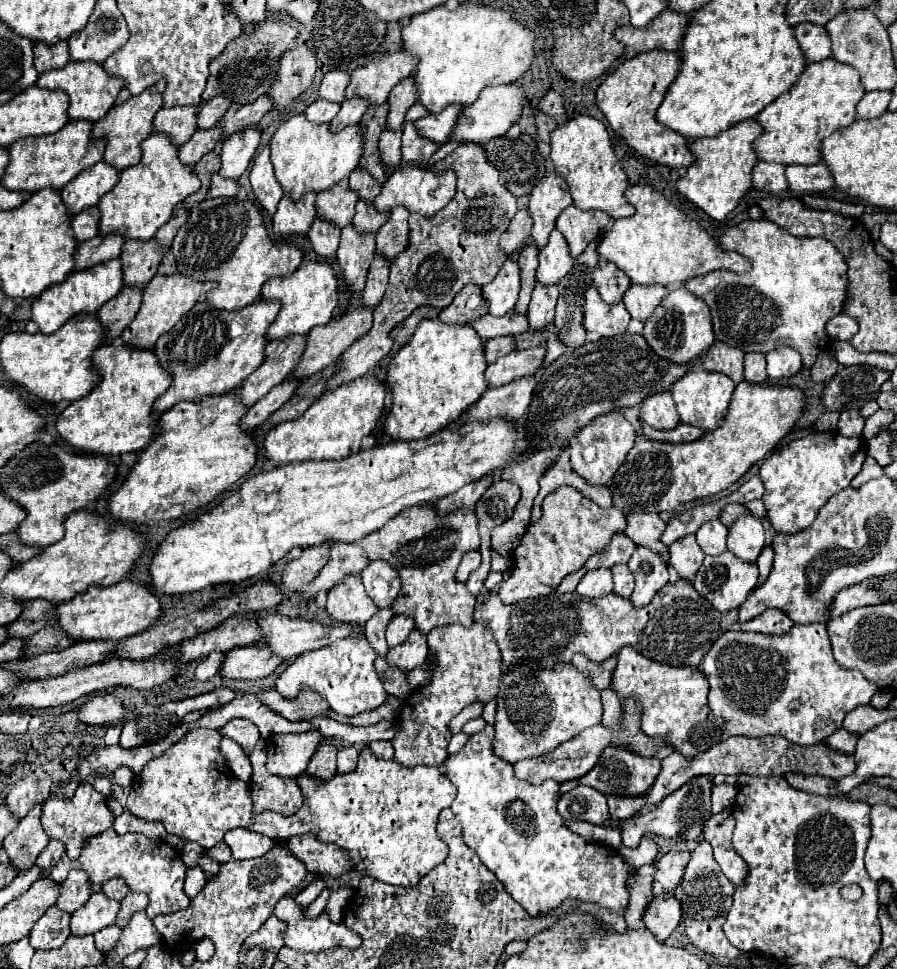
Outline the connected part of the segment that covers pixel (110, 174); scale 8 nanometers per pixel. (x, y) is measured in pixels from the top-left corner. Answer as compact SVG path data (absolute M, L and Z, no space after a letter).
M100 161L74 177L66 187L62 187L62 201L70 215L96 205L98 199L118 183L118 173L120 171L116 167Z

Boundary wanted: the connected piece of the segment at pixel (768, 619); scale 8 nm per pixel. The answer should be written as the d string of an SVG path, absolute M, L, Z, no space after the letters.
M766 609L764 613L760 613L758 617L746 621L746 623L738 623L736 629L740 631L754 631L754 633L766 633L766 635L780 635L790 631L794 623L778 609Z

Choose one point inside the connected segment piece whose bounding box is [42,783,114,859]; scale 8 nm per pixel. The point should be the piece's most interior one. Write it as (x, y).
(71, 820)

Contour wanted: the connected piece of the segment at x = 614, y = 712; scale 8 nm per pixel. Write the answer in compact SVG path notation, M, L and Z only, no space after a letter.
M610 687L602 691L602 705L604 705L604 717L602 717L602 725L604 727L612 727L616 729L620 725L620 697L618 693L614 693Z

